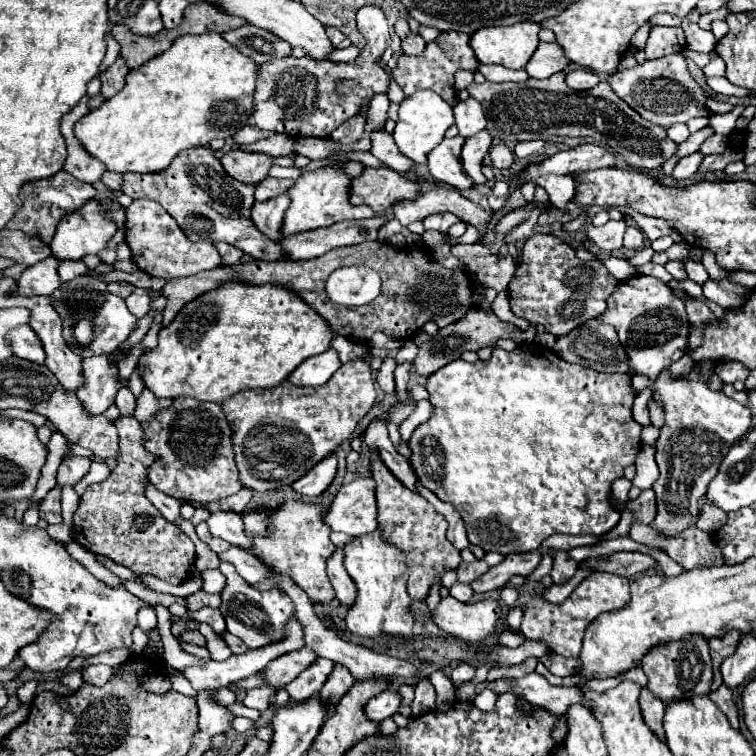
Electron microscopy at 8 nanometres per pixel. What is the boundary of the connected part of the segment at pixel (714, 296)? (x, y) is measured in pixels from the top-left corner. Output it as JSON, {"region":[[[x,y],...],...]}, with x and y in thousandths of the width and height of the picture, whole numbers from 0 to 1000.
{"region":[[[959,368],[951,373],[943,373],[943,370],[933,373],[933,394],[948,399],[959,410],[980,405],[988,397],[988,386],[991,384],[983,376],[975,376],[967,368]]]}

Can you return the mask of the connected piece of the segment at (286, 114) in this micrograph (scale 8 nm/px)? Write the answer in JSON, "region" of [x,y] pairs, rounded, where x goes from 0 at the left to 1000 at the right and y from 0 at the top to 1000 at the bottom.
{"region":[[[480,8],[472,16],[472,37],[483,50],[483,61],[478,63],[475,74],[467,82],[422,82],[414,77],[390,77],[380,74],[372,79],[356,79],[343,87],[340,119],[337,119],[337,138],[335,151],[327,164],[308,180],[313,190],[335,190],[345,183],[356,183],[361,177],[380,177],[385,183],[435,183],[438,175],[459,161],[462,156],[472,153],[483,135],[488,135],[496,124],[512,124],[517,98],[499,85],[499,77],[507,66],[517,58],[515,32],[509,19],[499,8]]]}

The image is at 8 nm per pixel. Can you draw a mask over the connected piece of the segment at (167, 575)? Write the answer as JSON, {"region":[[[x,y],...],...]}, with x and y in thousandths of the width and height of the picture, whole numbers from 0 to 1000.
{"region":[[[157,550],[152,566],[157,574],[157,606],[152,606],[144,632],[115,643],[104,659],[97,688],[99,714],[118,730],[136,733],[179,759],[202,759],[224,772],[242,772],[258,749],[258,720],[229,690],[218,688],[189,653],[194,619],[205,603],[189,593],[184,556]]]}

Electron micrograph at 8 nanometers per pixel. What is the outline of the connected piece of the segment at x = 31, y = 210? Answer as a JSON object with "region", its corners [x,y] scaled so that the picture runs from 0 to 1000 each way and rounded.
{"region":[[[78,225],[78,230],[70,230],[62,238],[49,238],[49,241],[36,241],[28,254],[28,275],[22,278],[20,288],[12,294],[12,304],[30,304],[30,310],[52,310],[52,315],[57,315],[57,320],[67,323],[70,310],[73,310],[73,299],[81,291],[81,286],[91,283],[94,278],[107,275],[115,265],[126,262],[126,249],[115,241],[104,241],[102,235],[97,235],[94,230]]]}

